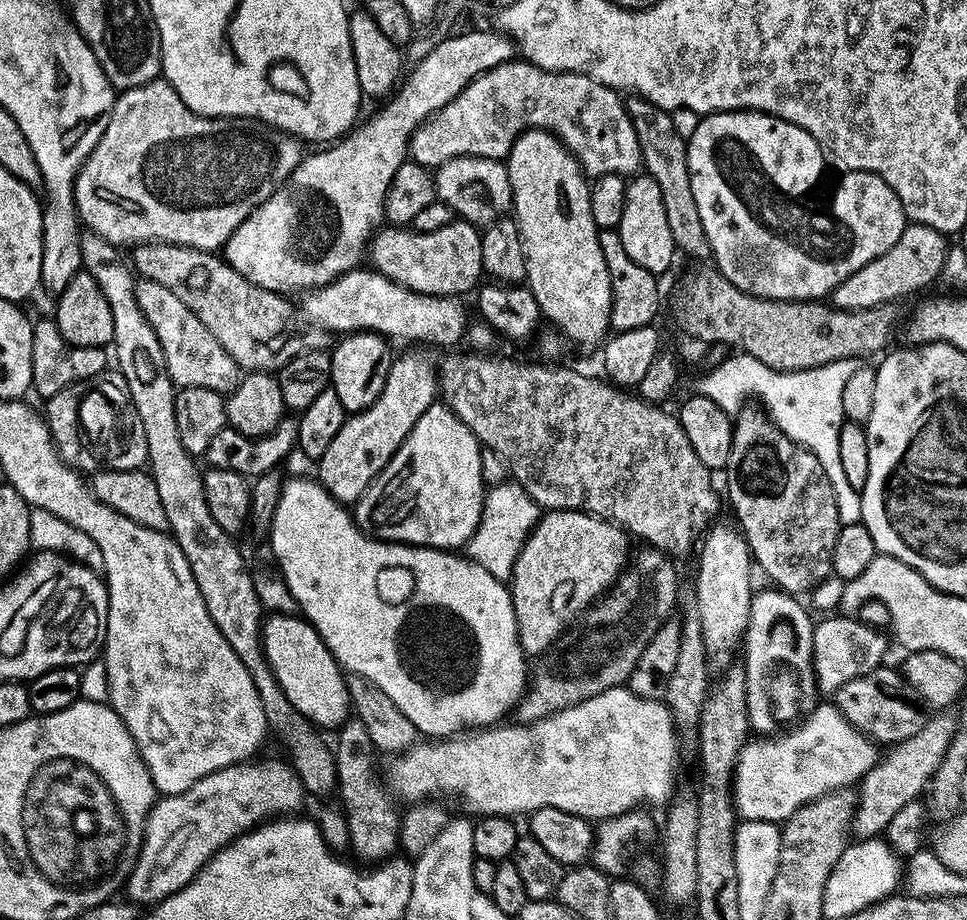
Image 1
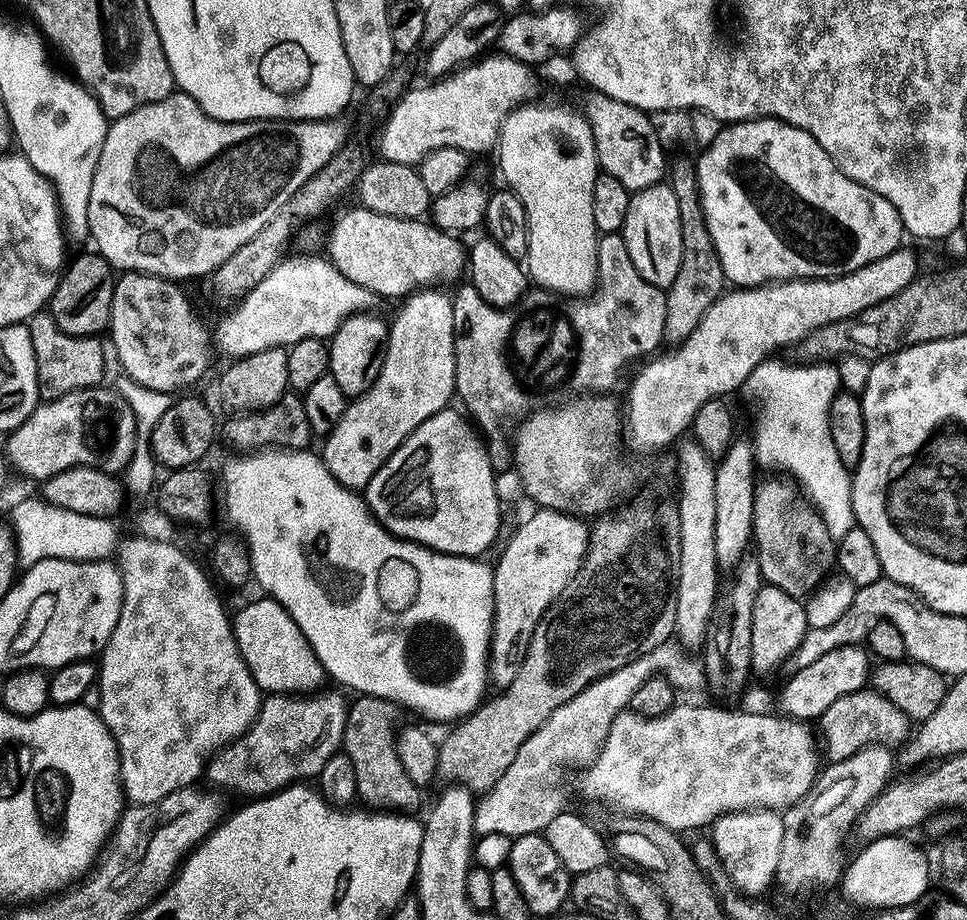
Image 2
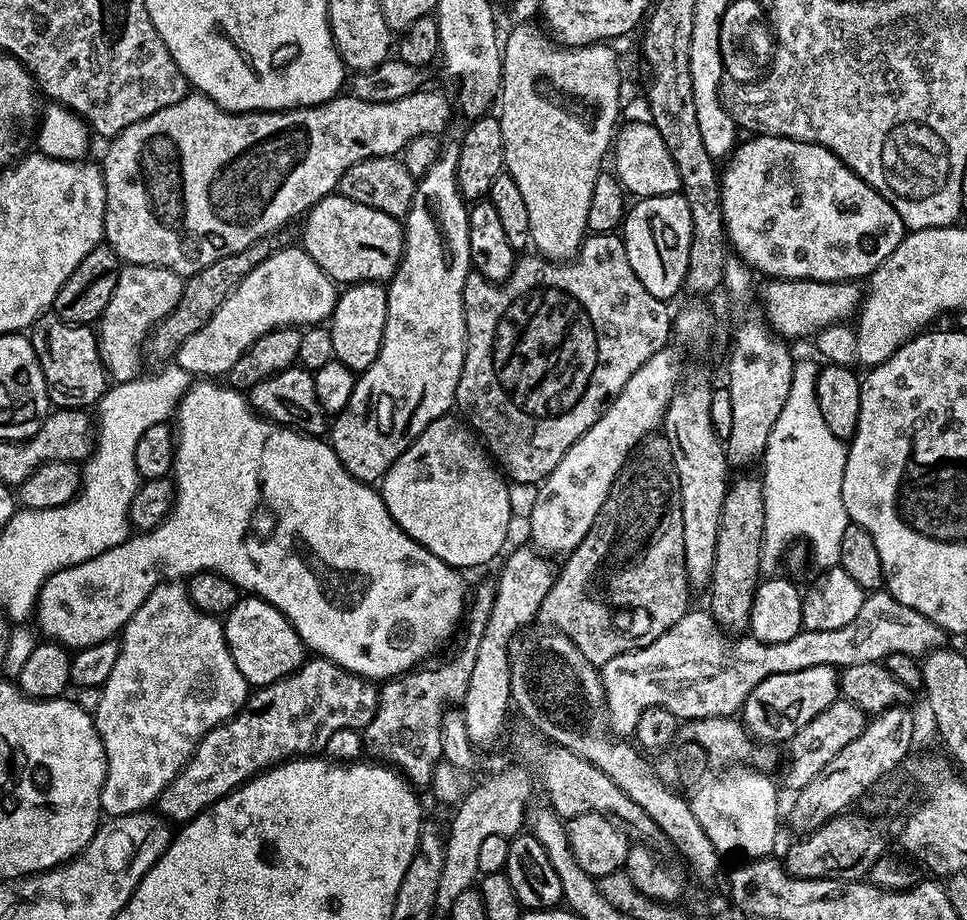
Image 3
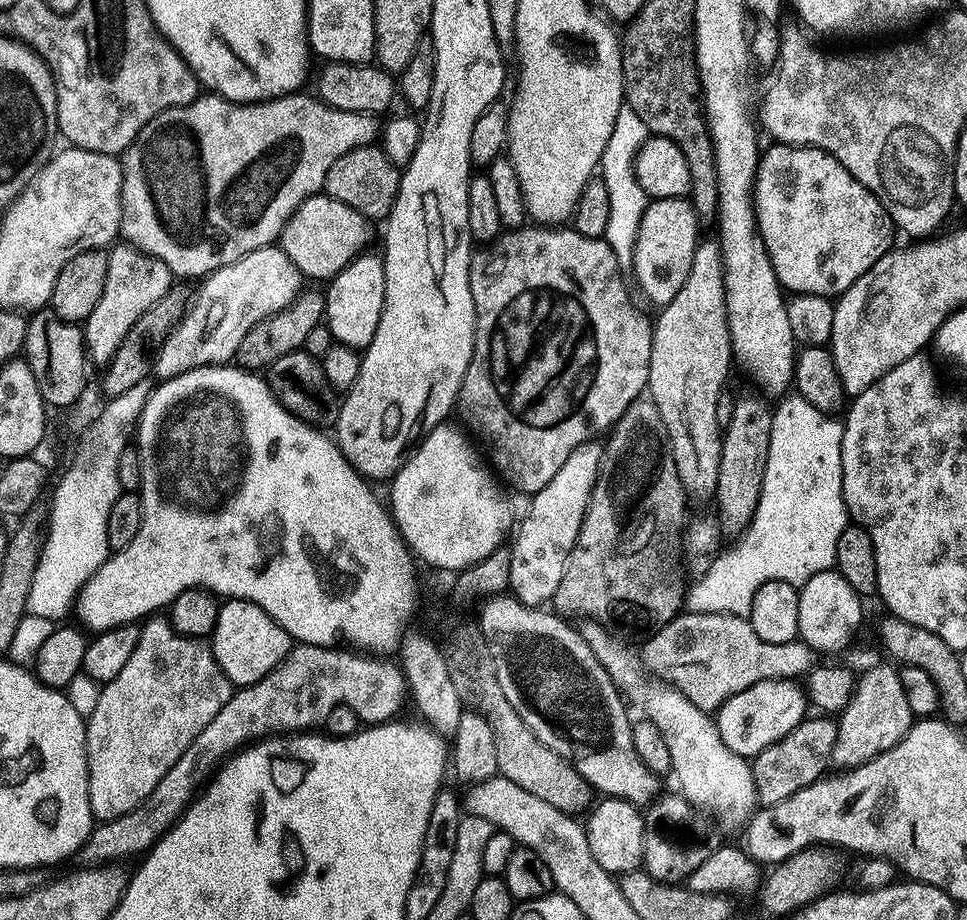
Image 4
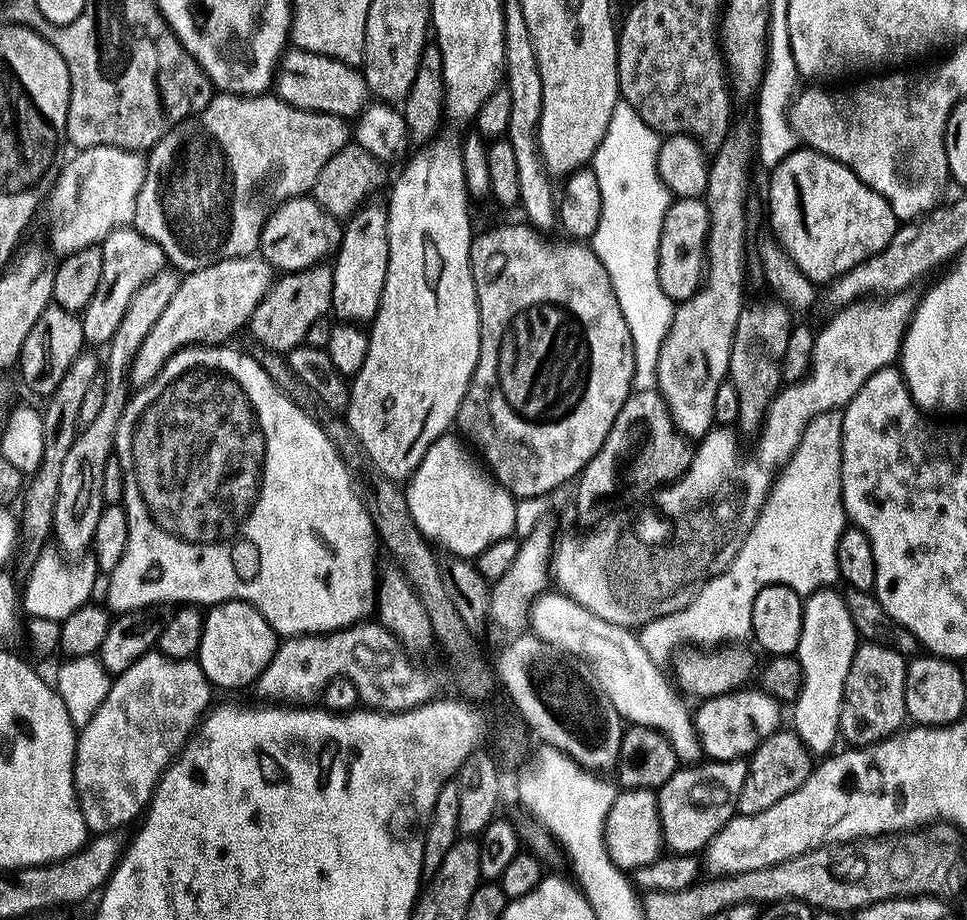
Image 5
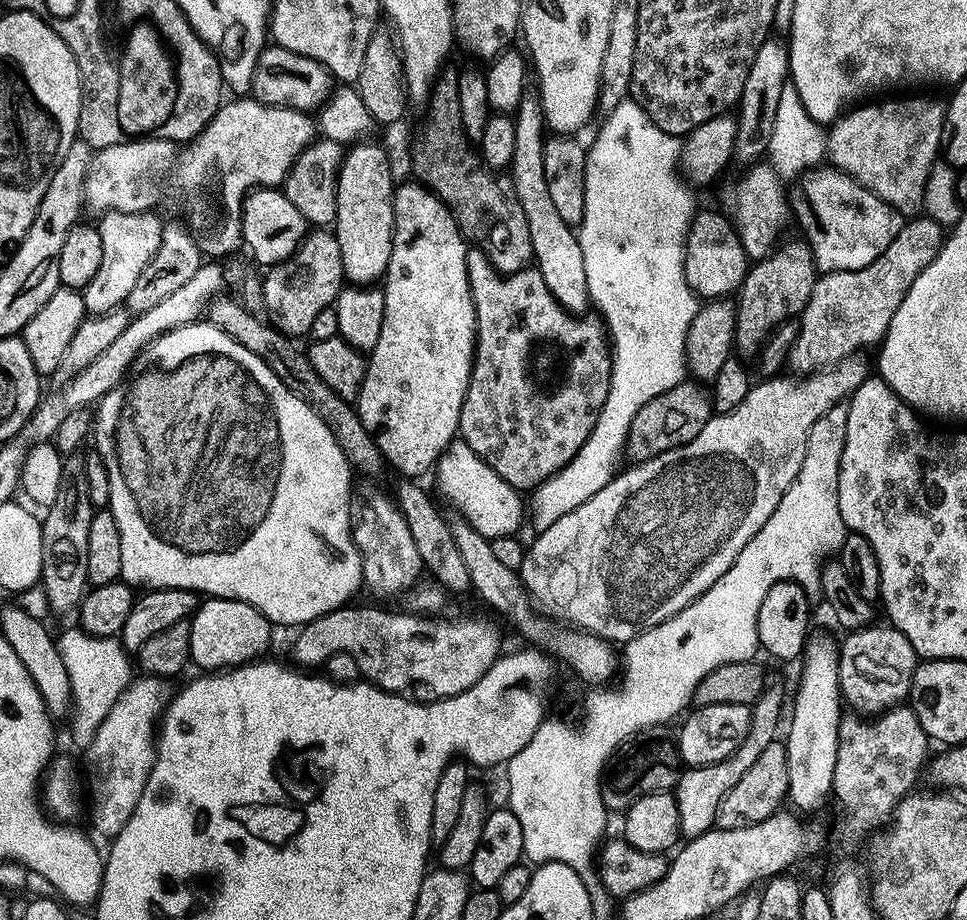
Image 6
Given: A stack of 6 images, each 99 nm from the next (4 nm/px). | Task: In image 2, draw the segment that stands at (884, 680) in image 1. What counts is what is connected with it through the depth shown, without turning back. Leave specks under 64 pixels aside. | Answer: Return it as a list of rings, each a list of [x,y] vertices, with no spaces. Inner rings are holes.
[[[871,686],[859,688],[850,694],[842,694],[842,698],[838,698],[831,706],[826,706],[826,710],[818,718],[819,724],[818,736],[822,741],[822,752],[829,761],[850,758],[850,754],[870,744],[900,746],[910,736],[908,716],[898,706],[894,706],[890,698],[886,698]]]

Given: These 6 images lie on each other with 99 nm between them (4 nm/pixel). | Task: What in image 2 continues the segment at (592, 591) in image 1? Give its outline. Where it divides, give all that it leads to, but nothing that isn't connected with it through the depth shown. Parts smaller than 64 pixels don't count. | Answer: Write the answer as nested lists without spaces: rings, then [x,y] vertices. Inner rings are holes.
[[[537,507],[535,511],[529,520],[517,526],[516,533],[501,550],[500,561],[494,564],[492,573],[494,614],[488,674],[491,683],[500,690],[514,682],[514,674],[518,674],[518,666],[528,653],[530,638],[544,611],[566,590],[588,549],[590,528],[579,515],[555,512],[553,508]]]

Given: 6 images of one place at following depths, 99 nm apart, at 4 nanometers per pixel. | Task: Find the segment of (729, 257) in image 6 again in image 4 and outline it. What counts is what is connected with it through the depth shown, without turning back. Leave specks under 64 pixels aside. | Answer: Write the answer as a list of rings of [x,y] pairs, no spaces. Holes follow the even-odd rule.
[[[675,196],[661,200],[649,199],[644,205],[644,213],[638,226],[636,241],[632,247],[631,267],[636,268],[636,280],[640,288],[656,303],[668,304],[682,290],[682,282],[690,274],[694,250],[698,243],[696,236],[698,217],[688,198]]]

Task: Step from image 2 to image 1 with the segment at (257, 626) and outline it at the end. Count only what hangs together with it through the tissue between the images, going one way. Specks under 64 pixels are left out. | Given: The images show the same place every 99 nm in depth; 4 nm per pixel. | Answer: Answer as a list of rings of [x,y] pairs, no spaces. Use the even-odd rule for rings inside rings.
[[[272,614],[262,625],[262,639],[264,657],[294,710],[311,720],[317,729],[339,729],[350,716],[346,676],[315,626],[296,614]]]

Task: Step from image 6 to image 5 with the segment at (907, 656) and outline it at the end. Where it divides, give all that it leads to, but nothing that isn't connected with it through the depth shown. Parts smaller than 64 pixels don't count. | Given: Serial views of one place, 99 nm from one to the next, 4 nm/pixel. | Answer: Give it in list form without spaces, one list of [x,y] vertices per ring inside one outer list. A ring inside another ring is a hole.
[[[864,642],[854,654],[853,665],[846,677],[841,704],[839,735],[852,746],[867,746],[897,735],[906,724],[904,683],[908,665],[901,652],[881,644]]]

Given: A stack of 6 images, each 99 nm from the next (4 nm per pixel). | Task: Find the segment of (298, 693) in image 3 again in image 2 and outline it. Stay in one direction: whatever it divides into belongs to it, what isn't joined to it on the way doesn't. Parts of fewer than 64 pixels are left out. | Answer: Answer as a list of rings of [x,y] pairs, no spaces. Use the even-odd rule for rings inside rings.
[[[317,690],[311,694],[268,694],[261,699],[260,709],[256,715],[256,721],[252,723],[251,728],[247,728],[244,735],[238,740],[232,740],[230,743],[225,744],[206,765],[206,780],[209,780],[211,787],[216,790],[225,788],[228,792],[241,792],[244,798],[259,798],[261,796],[270,796],[273,792],[278,792],[282,788],[288,787],[290,784],[297,782],[308,782],[312,779],[319,777],[322,766],[331,756],[337,755],[341,751],[341,744],[343,742],[343,731],[347,726],[347,714],[349,710],[350,700],[349,697],[344,697],[343,691],[340,692],[324,692],[325,690]]]

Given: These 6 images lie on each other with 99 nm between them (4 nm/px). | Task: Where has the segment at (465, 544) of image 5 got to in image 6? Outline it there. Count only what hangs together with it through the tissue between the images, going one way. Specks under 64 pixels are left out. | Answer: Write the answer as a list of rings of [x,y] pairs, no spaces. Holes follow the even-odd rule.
[[[456,439],[444,449],[443,455],[437,460],[434,473],[441,494],[462,514],[461,519],[471,525],[484,539],[493,539],[515,535],[522,518],[522,504],[519,491],[509,486],[494,469],[478,458],[464,440]]]

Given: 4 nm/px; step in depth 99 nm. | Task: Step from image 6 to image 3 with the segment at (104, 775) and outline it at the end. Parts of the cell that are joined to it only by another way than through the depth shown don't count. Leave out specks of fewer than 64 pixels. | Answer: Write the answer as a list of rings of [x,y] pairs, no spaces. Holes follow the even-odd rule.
[[[183,583],[159,584],[146,602],[134,610],[118,639],[120,657],[110,678],[106,678],[100,689],[98,710],[94,714],[108,763],[100,806],[112,818],[143,812],[155,805],[170,782],[191,760],[204,735],[231,720],[250,695],[248,680],[242,678],[242,670],[234,666],[234,658],[228,653],[223,623],[215,615],[196,608]]]

